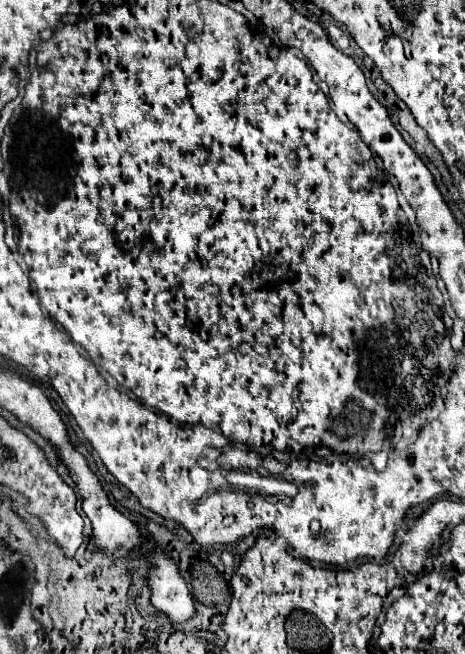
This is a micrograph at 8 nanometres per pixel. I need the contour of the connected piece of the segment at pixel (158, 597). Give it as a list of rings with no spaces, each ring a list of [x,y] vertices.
[[[165,554],[147,556],[147,562],[153,566],[153,572],[147,576],[147,584],[153,592],[151,604],[163,614],[171,616],[171,620],[189,620],[195,612],[195,604],[177,564]]]

